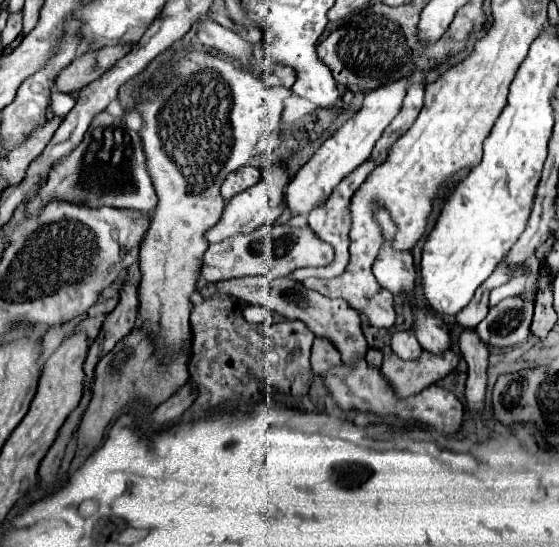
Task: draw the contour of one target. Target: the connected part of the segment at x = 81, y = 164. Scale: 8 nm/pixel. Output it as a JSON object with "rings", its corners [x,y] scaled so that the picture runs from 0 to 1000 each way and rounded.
{"rings":[[[190,201],[165,219],[161,234],[150,245],[150,256],[132,271],[132,278],[89,314],[82,336],[50,369],[47,384],[68,391],[79,380],[79,373],[86,373],[89,366],[175,377],[175,362],[182,377],[233,380],[258,388],[272,388],[283,369],[272,325],[261,311],[261,285],[250,249],[225,234],[222,216],[208,219]]]}

